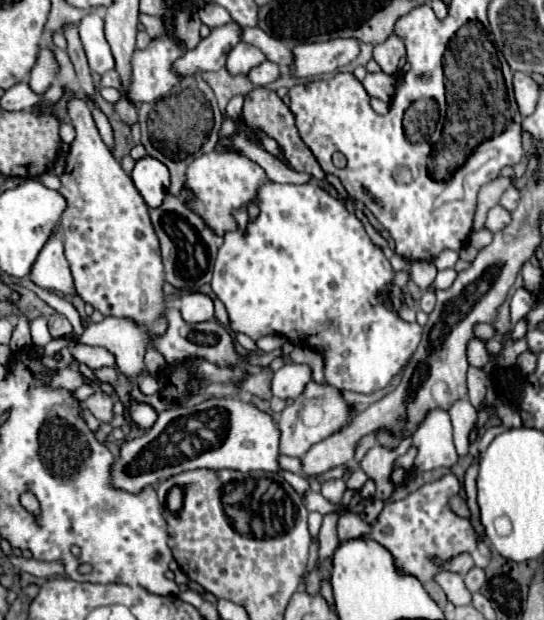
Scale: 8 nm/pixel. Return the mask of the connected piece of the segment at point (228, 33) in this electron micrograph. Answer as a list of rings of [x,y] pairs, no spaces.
[[[229,22],[215,28],[207,38],[199,42],[197,48],[185,50],[185,54],[175,62],[175,70],[181,76],[191,76],[205,70],[219,70],[225,66],[229,50],[241,40],[241,26]]]

